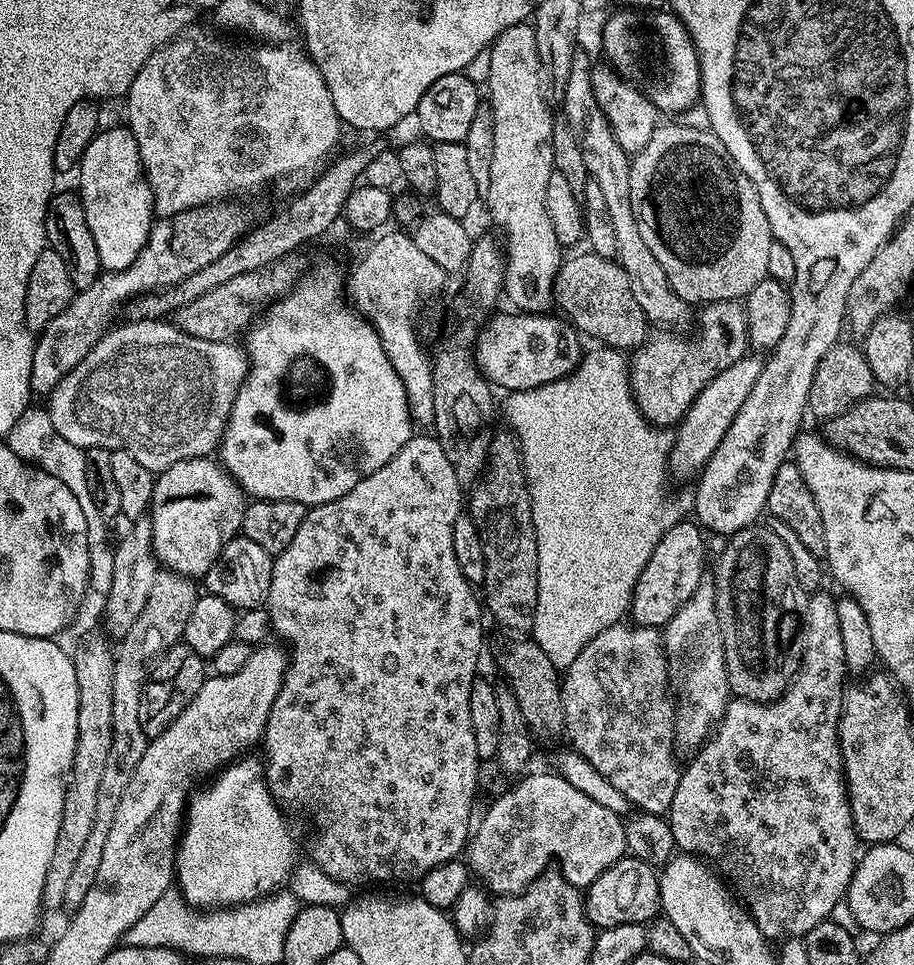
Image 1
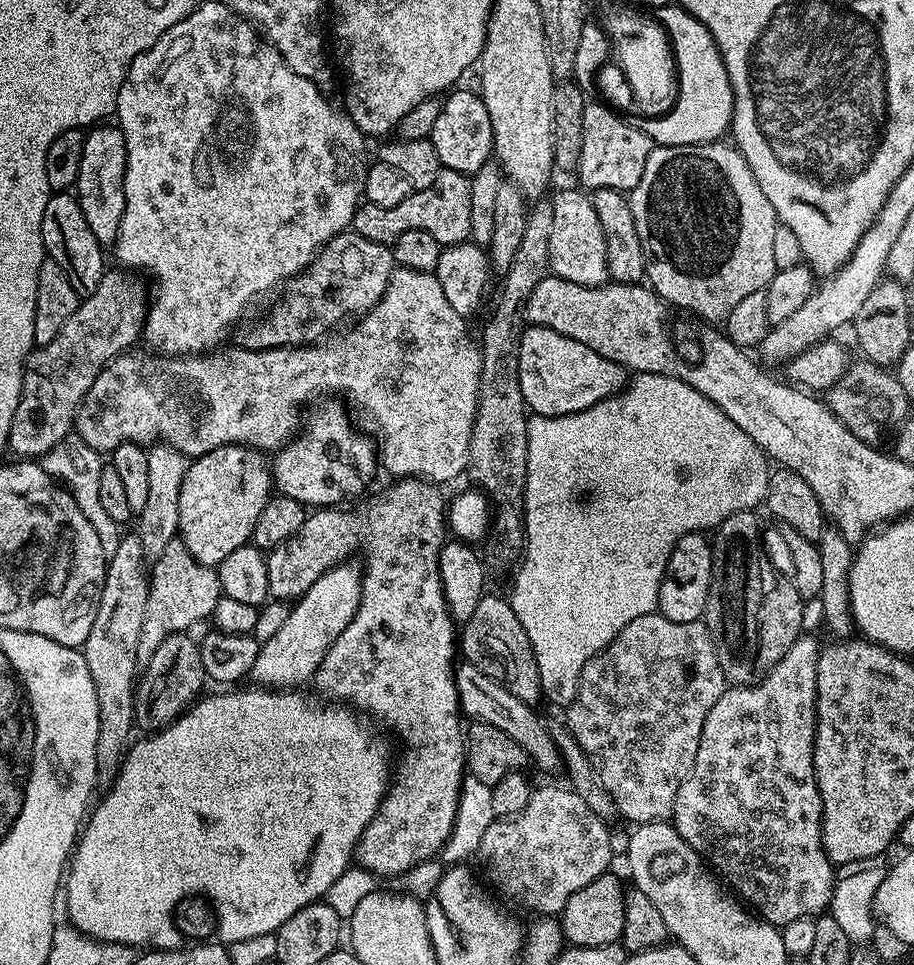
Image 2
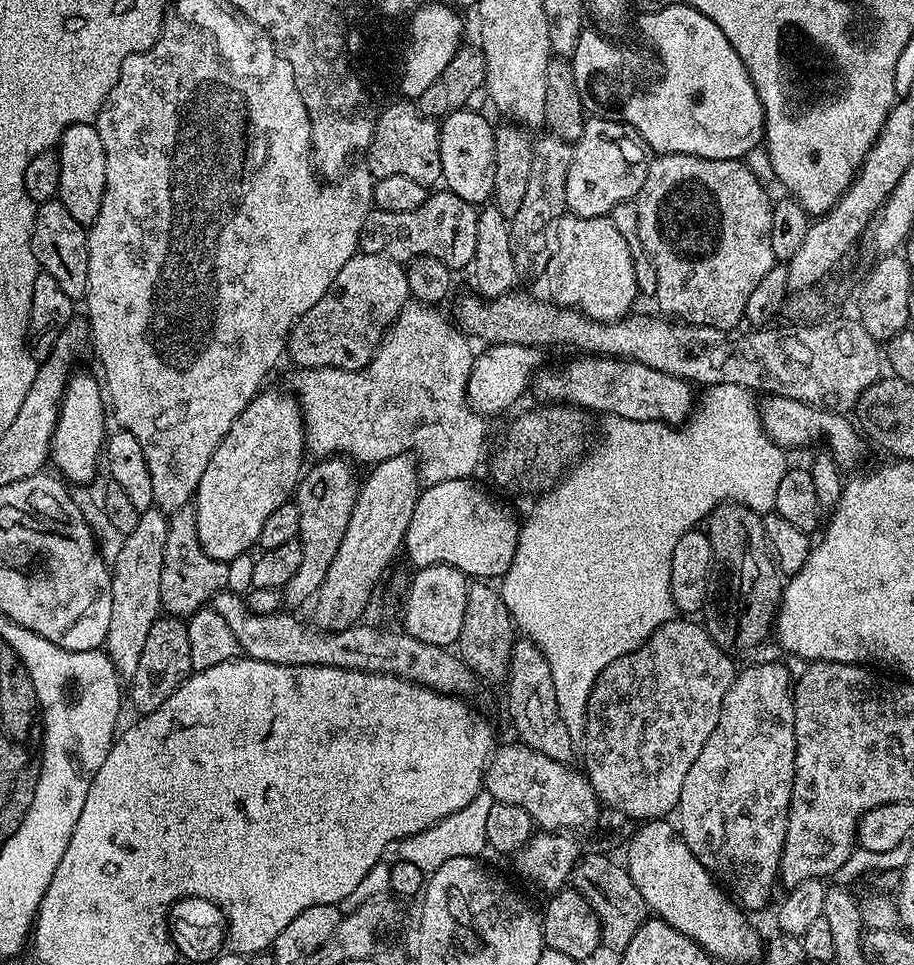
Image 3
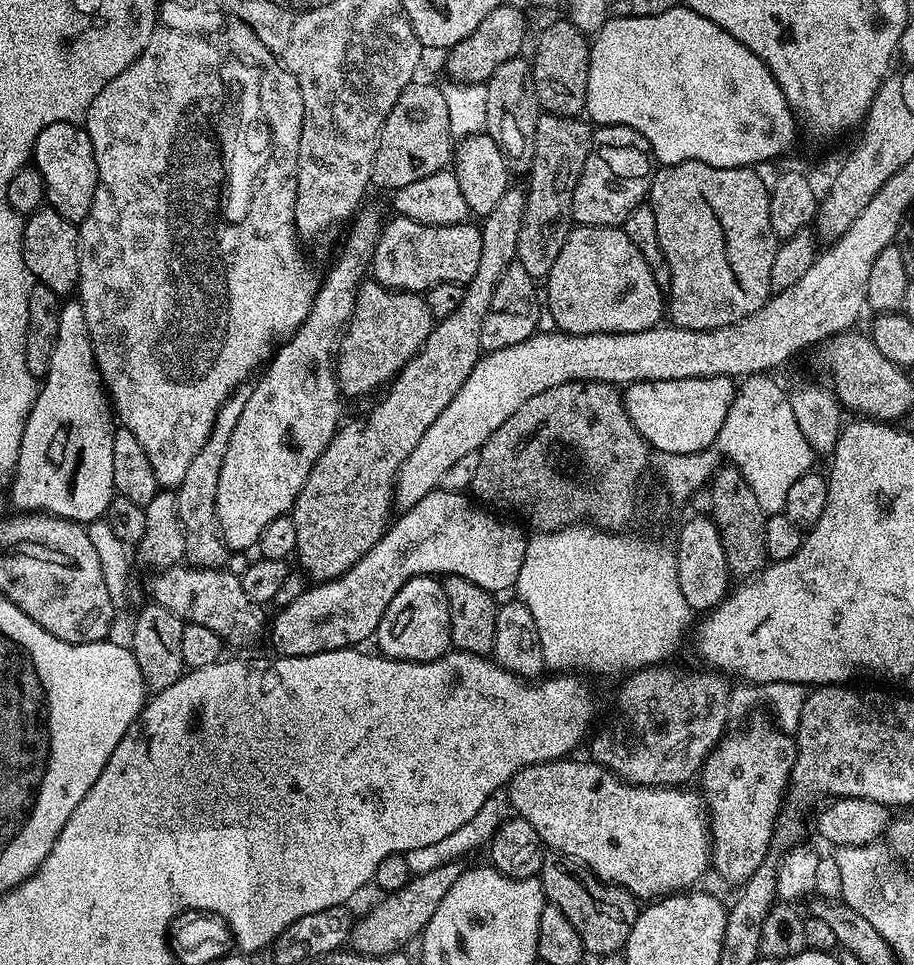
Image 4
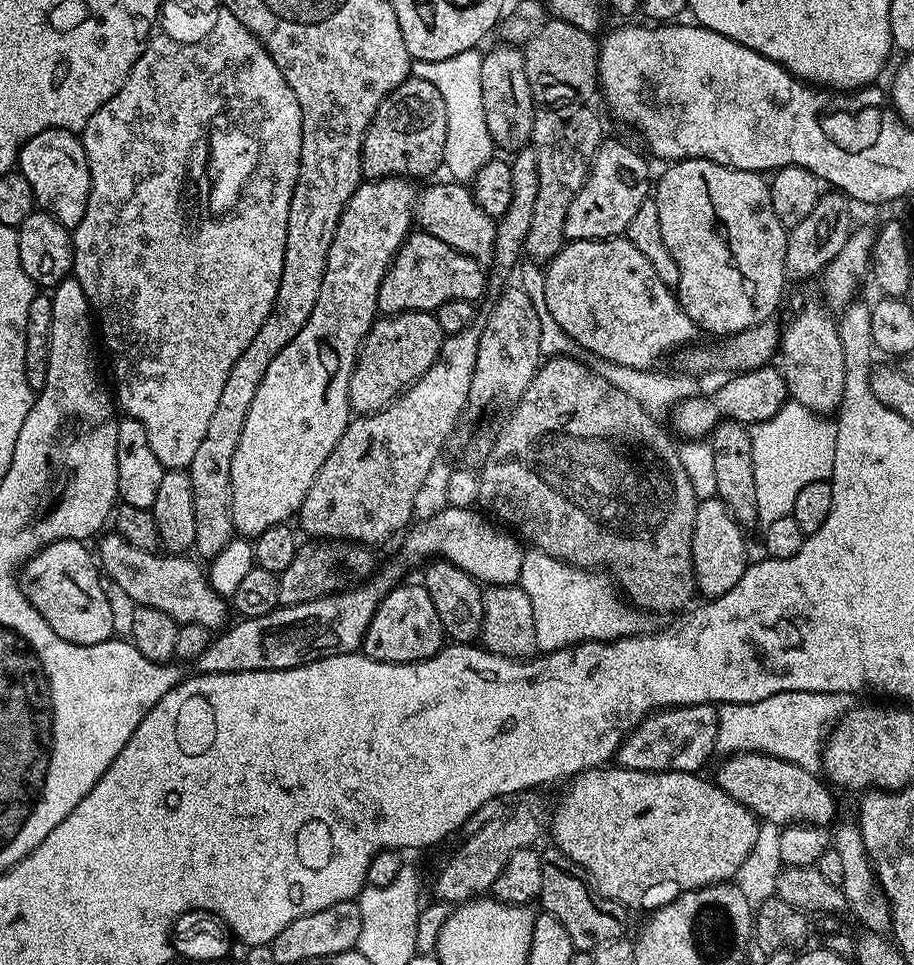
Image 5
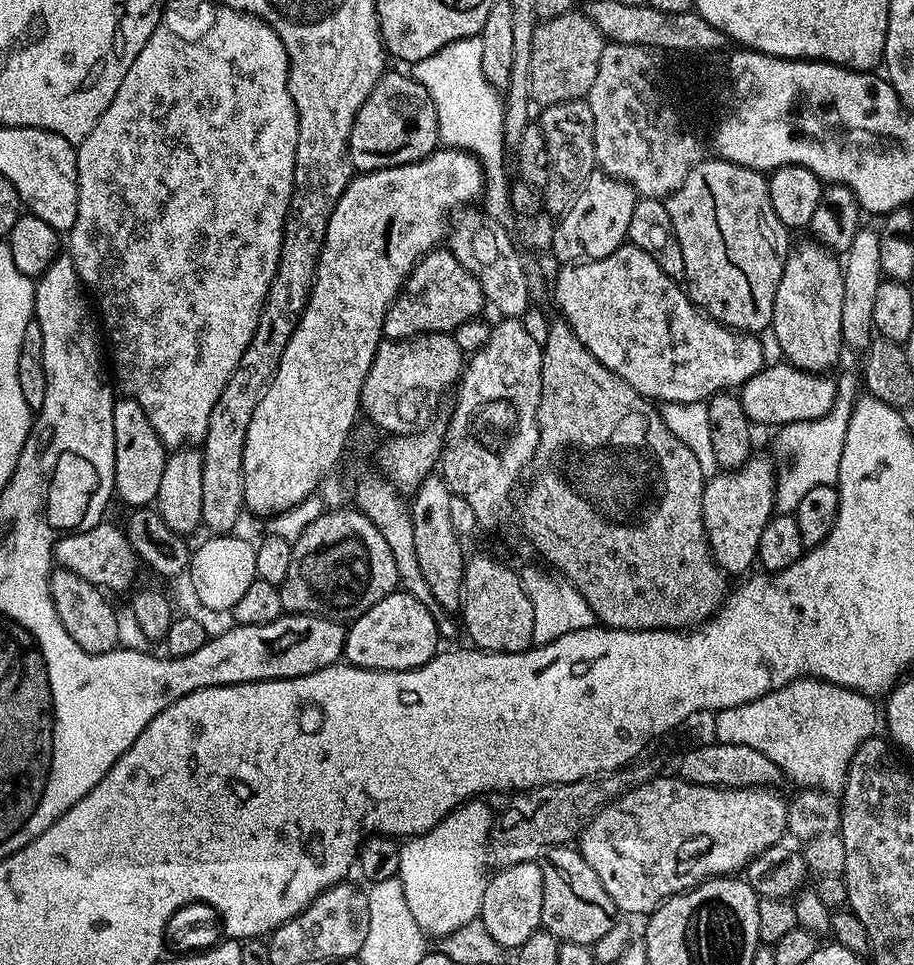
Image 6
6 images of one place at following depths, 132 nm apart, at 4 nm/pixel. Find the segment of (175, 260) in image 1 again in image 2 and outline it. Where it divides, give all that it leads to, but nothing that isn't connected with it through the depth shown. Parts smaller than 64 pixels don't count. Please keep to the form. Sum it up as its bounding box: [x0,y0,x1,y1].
[8,271,146,458]

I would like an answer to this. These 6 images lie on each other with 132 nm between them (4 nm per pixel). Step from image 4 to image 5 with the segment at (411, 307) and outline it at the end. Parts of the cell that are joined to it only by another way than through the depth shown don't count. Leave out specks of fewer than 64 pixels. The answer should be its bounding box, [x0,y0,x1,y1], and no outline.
[348,312,445,414]

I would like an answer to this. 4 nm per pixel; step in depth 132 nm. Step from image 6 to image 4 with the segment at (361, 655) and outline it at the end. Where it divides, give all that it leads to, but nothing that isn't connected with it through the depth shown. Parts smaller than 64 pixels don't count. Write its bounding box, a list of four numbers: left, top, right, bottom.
[374,576,452,664]

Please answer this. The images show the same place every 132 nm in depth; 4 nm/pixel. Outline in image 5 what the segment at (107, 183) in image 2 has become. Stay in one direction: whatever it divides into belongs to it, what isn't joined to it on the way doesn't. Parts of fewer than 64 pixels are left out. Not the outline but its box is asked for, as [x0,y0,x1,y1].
[18,128,92,229]

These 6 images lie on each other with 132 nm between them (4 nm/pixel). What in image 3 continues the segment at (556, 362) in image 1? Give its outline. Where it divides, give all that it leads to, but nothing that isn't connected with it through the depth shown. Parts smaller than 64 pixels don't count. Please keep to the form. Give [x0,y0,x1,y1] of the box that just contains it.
[531,356,694,426]

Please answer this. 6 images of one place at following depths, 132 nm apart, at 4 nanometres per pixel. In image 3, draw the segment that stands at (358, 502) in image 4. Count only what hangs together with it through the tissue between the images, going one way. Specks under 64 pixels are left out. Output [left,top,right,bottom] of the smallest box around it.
[282,458,360,610]

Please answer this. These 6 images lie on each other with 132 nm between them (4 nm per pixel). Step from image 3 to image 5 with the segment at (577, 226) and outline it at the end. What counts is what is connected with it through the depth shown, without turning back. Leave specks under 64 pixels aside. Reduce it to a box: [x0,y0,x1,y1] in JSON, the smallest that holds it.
[543,238,698,370]

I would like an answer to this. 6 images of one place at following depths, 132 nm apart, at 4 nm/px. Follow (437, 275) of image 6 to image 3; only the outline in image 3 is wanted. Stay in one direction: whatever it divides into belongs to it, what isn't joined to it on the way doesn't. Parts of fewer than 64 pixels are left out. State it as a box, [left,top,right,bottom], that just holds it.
[359,190,478,270]

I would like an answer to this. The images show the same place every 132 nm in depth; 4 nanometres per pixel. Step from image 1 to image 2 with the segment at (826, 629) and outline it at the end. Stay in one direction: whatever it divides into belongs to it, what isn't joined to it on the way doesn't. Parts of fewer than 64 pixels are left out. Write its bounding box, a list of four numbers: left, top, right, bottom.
[670,634,834,926]

